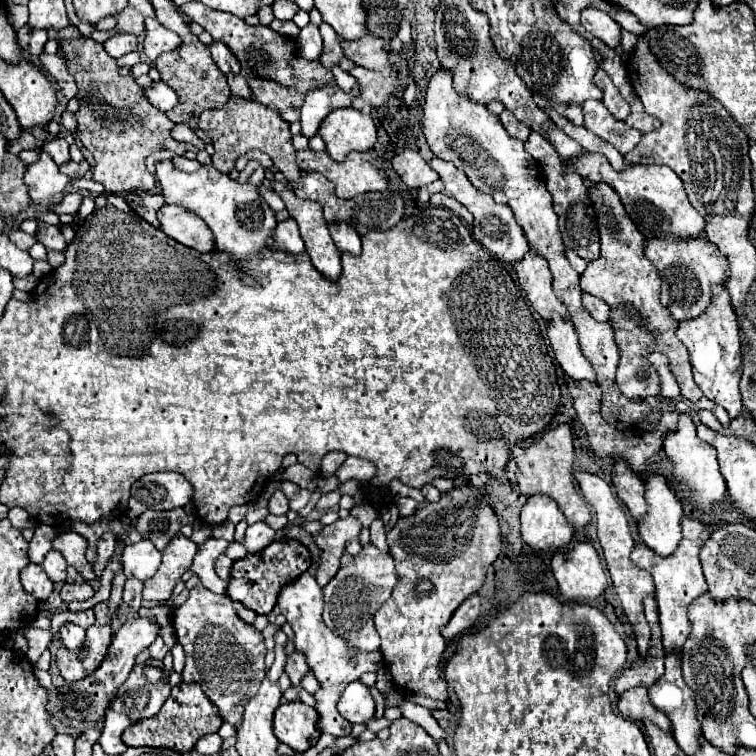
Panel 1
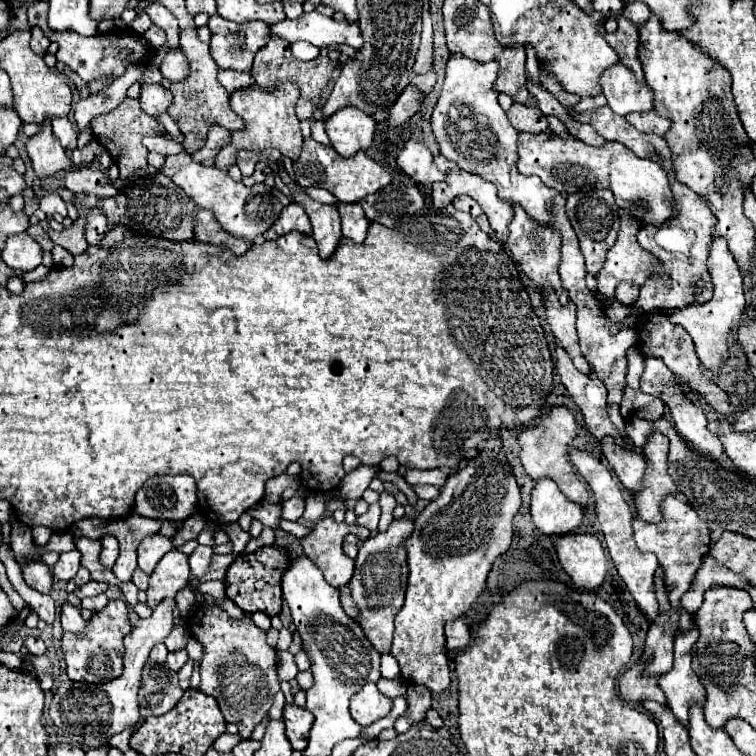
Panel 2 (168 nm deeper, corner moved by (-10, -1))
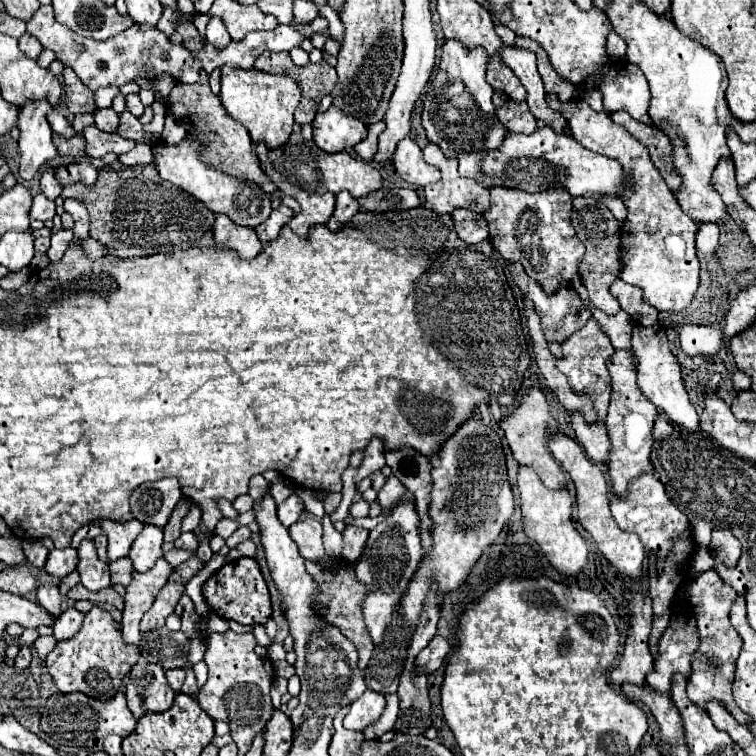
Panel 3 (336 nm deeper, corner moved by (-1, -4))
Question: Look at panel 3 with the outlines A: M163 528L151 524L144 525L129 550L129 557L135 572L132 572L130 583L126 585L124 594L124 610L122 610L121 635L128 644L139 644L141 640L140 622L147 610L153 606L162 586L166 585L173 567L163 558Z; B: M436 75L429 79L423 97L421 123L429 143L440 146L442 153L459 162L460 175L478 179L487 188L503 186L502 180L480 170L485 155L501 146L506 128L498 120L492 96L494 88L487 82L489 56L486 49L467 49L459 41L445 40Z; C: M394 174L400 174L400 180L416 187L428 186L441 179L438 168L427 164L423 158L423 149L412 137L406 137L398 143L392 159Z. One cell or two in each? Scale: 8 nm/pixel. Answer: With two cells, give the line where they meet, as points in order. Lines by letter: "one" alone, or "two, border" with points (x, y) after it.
A: two, border (162, 557), (148, 569), (135, 572)
B: one
C: one

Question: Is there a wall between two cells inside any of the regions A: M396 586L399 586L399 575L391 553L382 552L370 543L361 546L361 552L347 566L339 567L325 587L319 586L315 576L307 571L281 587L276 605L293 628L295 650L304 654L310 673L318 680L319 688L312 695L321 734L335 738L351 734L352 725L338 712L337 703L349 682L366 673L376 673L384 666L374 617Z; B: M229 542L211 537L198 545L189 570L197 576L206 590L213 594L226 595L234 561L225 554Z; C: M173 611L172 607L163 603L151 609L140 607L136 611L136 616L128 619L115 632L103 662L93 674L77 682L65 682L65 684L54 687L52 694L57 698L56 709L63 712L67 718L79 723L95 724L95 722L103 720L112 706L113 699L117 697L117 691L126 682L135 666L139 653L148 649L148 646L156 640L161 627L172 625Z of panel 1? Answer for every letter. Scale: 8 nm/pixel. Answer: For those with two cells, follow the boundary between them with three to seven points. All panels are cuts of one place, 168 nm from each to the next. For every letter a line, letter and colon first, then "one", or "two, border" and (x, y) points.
A: two, border (323, 587), (321, 615), (324, 623), (340, 637), (364, 651), (379, 651)
B: two, border (224, 553), (221, 553), (215, 559), (213, 569), (218, 577), (227, 582)
C: two, border (136, 616), (151, 617), (160, 627)

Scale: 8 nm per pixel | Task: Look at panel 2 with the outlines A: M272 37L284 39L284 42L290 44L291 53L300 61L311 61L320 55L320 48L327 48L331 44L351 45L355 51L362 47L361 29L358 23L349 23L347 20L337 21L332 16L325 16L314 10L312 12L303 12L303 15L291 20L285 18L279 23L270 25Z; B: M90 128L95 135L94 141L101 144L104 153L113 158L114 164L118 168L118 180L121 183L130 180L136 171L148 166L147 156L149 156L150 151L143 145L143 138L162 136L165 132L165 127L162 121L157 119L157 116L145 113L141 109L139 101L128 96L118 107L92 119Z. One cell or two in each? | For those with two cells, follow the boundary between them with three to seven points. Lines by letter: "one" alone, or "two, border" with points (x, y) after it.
A: two, border (290, 44), (297, 40), (302, 40), (310, 42), (319, 48)
B: one

